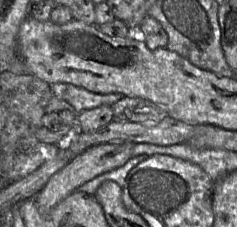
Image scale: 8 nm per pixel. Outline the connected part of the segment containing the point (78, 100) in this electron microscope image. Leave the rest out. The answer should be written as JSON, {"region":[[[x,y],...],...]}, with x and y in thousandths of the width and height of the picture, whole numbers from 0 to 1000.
{"region":[[[287,366],[211,370],[211,392],[232,427],[283,445],[321,507],[430,463],[477,467],[519,427],[502,410],[409,414]]]}

